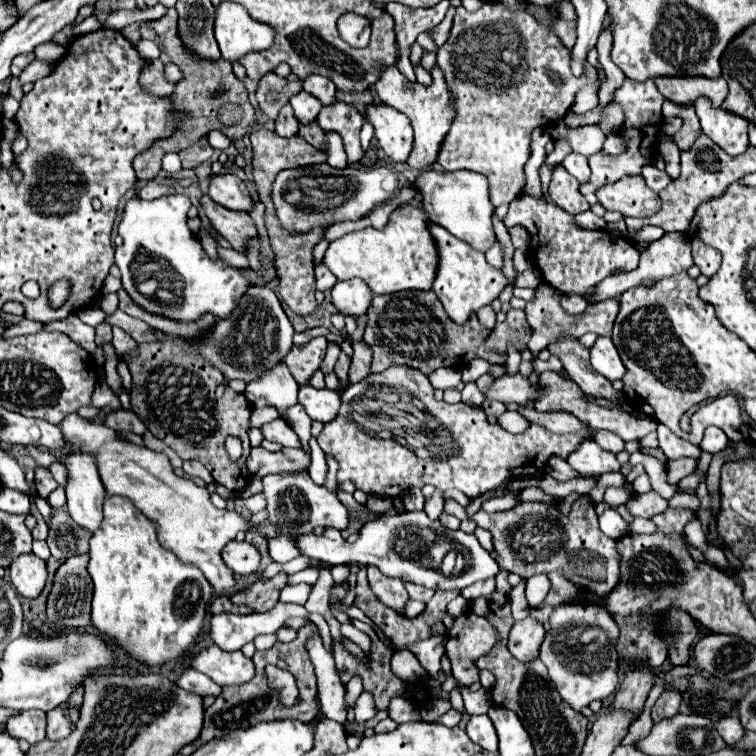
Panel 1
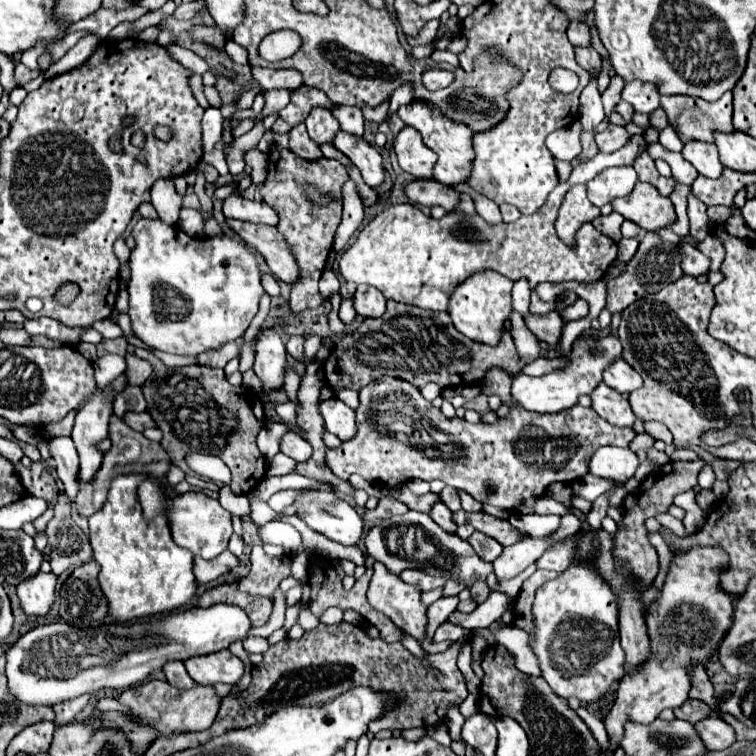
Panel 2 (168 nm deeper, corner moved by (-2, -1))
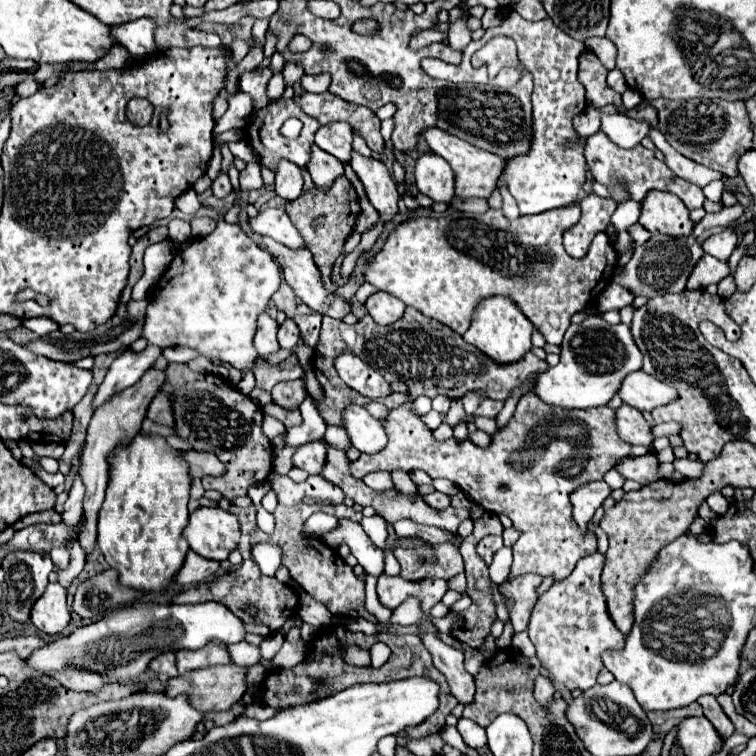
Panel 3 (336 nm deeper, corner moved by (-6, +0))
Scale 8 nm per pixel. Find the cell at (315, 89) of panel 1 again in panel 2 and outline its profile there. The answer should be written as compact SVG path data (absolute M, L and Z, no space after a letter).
M337 107L333 111L333 115L341 123L343 131L347 131L353 137L363 137L363 125L365 125L365 121L363 121L361 109L357 109L357 107Z

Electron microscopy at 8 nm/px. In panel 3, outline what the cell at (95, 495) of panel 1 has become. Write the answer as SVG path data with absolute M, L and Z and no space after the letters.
M147 346L139 354L135 354L131 350L125 350L121 356L117 356L113 360L113 364L109 366L107 376L105 376L103 384L99 386L95 398L93 398L93 408L99 408L113 394L133 386L151 368L151 364L157 360L159 354L161 354L159 346Z

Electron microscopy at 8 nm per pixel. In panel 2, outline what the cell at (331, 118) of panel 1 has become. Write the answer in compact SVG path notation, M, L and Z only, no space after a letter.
M341 131L337 133L333 145L345 153L351 163L361 171L363 175L363 181L377 189L383 179L385 179L385 171L383 171L383 163L381 163L381 155L375 147L371 147L365 139L359 139L359 137L349 137L349 133Z

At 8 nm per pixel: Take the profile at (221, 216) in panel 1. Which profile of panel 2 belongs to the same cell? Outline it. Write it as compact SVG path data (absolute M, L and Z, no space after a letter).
M227 219L227 225L255 251L259 251L273 275L279 281L285 281L287 285L293 285L299 279L297 261L293 257L293 251L289 249L285 237L277 231L277 227L269 225L253 225L245 221L233 221Z

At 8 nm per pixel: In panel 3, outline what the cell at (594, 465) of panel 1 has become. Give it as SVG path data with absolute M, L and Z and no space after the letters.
M653 452L637 456L637 458L621 458L615 466L613 466L623 478L629 480L637 480L639 484L651 484L655 480L659 480L657 474L657 458Z

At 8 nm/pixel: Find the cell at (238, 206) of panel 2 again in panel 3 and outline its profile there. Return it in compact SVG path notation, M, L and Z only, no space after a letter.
M267 208L261 210L255 218L247 218L247 224L253 232L271 236L273 240L279 240L281 244L287 244L289 248L303 248L303 238L291 224L289 216L281 208Z

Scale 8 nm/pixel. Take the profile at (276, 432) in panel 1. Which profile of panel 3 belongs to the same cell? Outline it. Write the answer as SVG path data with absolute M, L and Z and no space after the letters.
M321 442L301 444L293 454L293 464L309 474L319 474L325 464L325 446Z

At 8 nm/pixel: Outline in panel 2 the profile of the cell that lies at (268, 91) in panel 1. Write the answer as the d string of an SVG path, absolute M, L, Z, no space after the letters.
M301 85L301 89L293 91L291 95L291 103L279 113L281 119L285 119L289 125L299 125L307 119L307 115L311 113L311 109L315 107L323 107L323 109L335 109L335 103L329 101L329 97L325 93L321 93L319 89Z

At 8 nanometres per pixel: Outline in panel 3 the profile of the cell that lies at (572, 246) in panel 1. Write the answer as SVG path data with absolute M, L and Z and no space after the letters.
M577 204L553 208L533 216L519 216L513 222L509 222L501 210L463 216L453 214L447 218L423 218L411 214L405 222L389 232L383 248L365 262L363 276L365 282L373 284L377 290L397 296L407 306L413 306L421 314L439 320L459 334L469 328L471 312L479 300L493 294L505 294L519 304L523 314L541 330L549 344L561 344L565 328L569 328L569 318L597 300L601 290L611 282L619 260L617 250L605 232L599 232L593 238L587 256L571 258L565 252L561 234L573 226L579 216L581 212Z

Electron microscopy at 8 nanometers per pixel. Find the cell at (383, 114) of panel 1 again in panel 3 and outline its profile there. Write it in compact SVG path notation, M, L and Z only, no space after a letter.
M423 152L415 160L415 180L419 192L427 194L433 202L449 204L453 198L453 170L433 152Z

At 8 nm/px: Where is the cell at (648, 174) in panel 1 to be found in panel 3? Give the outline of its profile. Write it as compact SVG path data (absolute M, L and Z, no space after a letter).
M597 132L593 136L587 138L587 146L585 146L585 158L587 158L587 166L593 174L593 178L601 184L611 184L611 182L625 182L625 186L629 188L629 196L631 200L643 200L643 196L649 192L649 190L667 190L675 196L679 196L685 206L689 210L703 208L703 202L705 202L705 196L703 196L703 190L683 178L677 178L663 162L659 162L655 158L655 154L647 148L643 148L641 144L635 146L635 148L619 148L617 144L613 144L603 132Z

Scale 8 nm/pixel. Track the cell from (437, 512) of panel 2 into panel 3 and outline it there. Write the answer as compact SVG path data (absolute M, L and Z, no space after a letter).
M441 492L427 494L427 496L423 496L423 500L425 500L431 508L435 508L435 510L445 510L445 508L449 508L449 496L447 496L447 494L441 494Z

